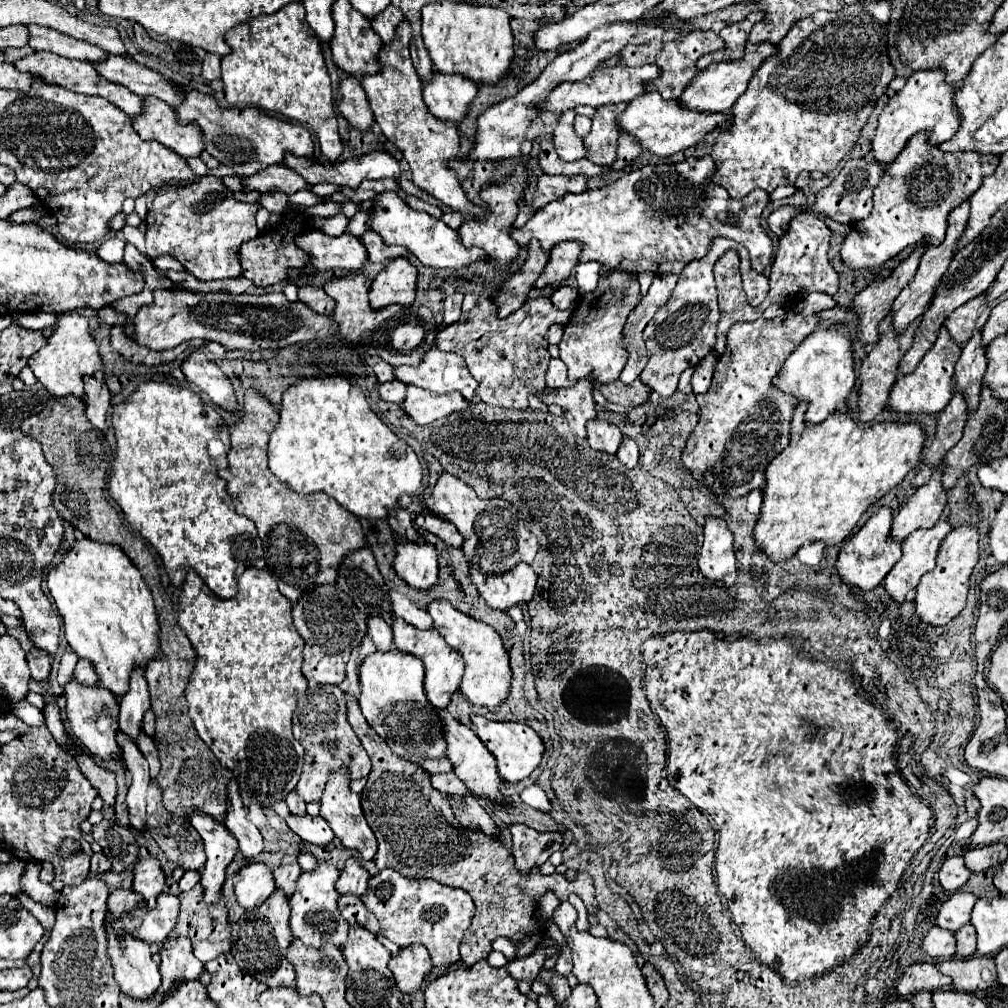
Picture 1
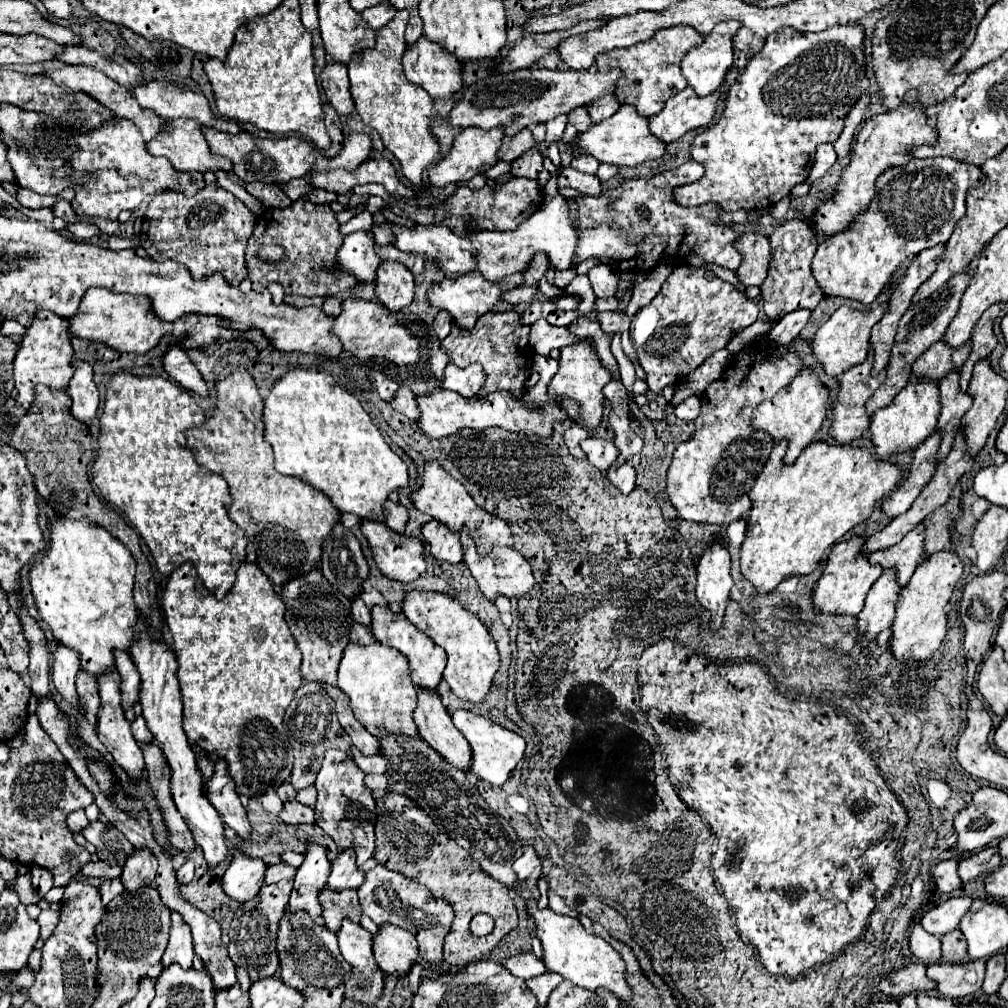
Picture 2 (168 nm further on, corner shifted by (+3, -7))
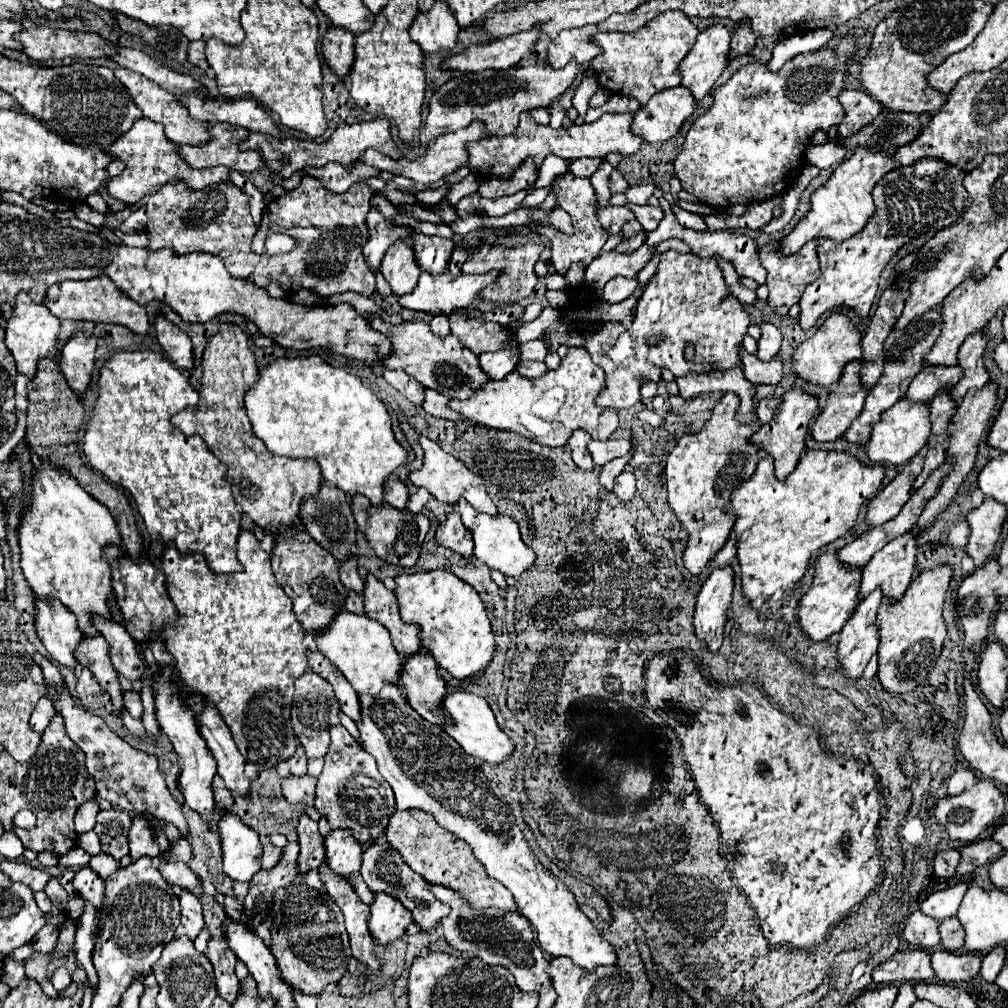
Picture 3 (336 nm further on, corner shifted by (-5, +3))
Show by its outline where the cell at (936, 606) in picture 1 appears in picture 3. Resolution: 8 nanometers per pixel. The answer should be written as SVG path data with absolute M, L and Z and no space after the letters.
M938 564L934 568L922 570L902 598L884 600L878 608L880 626L880 646L878 646L878 680L888 692L910 692L920 680L934 668L944 638L946 624L942 616L944 598L952 580L952 568L948 564Z

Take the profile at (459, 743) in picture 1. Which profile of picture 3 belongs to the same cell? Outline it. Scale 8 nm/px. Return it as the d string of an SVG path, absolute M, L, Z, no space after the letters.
M416 654L408 660L404 660L404 672L400 674L400 682L406 690L406 698L408 698L408 704L428 722L432 724L438 724L440 728L444 728L452 718L448 716L448 712L444 712L444 696L446 696L446 682L444 678L440 676L438 672L438 666L436 666L436 660L430 656L430 654Z

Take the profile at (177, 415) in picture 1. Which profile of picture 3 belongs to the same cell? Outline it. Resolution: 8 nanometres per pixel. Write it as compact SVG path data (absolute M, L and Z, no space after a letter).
M156 352L114 354L102 366L98 386L100 396L84 434L84 454L90 466L132 494L152 540L160 544L174 542L180 552L204 554L210 570L216 574L242 572L242 564L236 558L236 542L242 532L242 514L236 508L230 482L226 480L228 466L212 456L200 436L184 436L170 422L174 414L198 404L200 394L196 388L170 360Z

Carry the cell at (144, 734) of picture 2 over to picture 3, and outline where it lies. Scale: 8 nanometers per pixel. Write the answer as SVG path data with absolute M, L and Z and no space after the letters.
M124 692L124 708L130 712L132 718L140 718L144 708L142 708L142 700L140 700L140 694L138 692Z

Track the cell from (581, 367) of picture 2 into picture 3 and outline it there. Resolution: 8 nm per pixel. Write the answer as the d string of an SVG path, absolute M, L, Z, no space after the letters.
M568 348L556 370L548 370L540 378L524 378L510 372L500 382L478 388L466 400L450 400L448 406L474 424L518 432L538 444L564 446L576 428L586 430L594 440L606 440L618 428L618 416L612 408L600 408L596 398L606 388L604 370L592 362L586 348Z

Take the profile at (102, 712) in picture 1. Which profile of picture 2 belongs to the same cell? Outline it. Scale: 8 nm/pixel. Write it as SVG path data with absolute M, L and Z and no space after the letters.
M56 644L54 648L54 662L52 662L52 682L56 690L62 694L66 702L70 702L74 708L80 708L78 694L76 694L76 674L80 670L80 656L76 650Z

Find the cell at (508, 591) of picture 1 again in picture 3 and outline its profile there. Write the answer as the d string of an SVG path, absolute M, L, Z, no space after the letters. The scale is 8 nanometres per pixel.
M460 500L458 504L458 512L462 516L462 522L464 526L472 532L474 536L474 556L478 560L482 560L490 570L498 570L502 572L504 576L512 576L512 578L518 578L522 576L528 568L532 568L534 560L536 560L536 554L532 548L528 548L520 536L520 528L518 524L508 518L508 516L502 516L502 514L496 514L496 516L488 516L488 514L482 514L482 512L476 512L466 500Z

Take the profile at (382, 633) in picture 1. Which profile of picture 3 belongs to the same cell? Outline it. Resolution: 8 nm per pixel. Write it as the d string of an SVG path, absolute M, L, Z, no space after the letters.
M348 560L348 564L340 566L340 580L348 590L354 590L358 594L362 594L364 590L364 580L358 576L358 564L356 560Z

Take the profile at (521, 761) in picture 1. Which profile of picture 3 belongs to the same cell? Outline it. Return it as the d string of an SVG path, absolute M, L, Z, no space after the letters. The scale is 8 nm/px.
M450 692L444 698L444 708L448 710L448 714L452 716L452 724L446 724L446 732L458 740L458 744L462 746L464 752L468 752L470 756L474 756L476 760L488 762L488 764L502 764L504 760L508 760L514 752L514 742L510 740L510 736L498 726L492 708L488 706L488 702L472 692Z

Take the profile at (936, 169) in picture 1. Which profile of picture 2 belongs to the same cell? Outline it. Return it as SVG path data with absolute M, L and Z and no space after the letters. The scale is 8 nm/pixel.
M952 158L910 160L902 168L890 168L880 174L876 198L868 212L858 216L852 230L820 242L814 254L812 274L824 294L870 304L902 260L950 238L956 222L966 212L966 192L980 178L980 168Z

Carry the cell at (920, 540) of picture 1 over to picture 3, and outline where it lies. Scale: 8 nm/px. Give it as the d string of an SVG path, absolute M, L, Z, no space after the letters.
M876 588L870 596L866 596L860 602L854 616L844 624L840 632L838 660L852 680L856 680L864 672L870 656L878 650L880 628L876 616L880 602L882 592L880 588Z

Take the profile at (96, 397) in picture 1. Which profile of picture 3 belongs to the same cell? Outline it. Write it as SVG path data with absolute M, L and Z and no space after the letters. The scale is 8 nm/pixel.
M88 332L74 334L62 348L62 360L58 368L66 376L68 384L74 388L78 396L84 396L90 388L92 370L94 370L94 352L96 352L96 338Z

